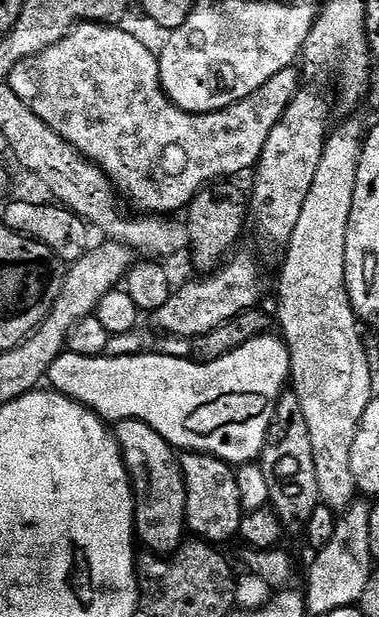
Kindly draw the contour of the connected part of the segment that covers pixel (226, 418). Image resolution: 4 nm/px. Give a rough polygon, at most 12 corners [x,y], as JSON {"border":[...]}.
{"border":[[65,351],[55,392],[239,467],[264,450],[290,354],[203,363]]}

